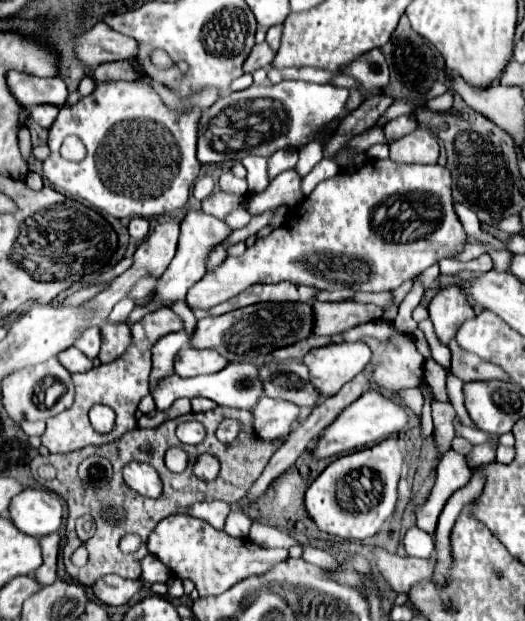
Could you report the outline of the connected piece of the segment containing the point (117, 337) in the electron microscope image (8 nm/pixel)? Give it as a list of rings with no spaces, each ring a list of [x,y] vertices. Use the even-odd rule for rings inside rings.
[[[105,324],[101,328],[101,352],[99,352],[99,360],[103,364],[109,364],[113,360],[117,360],[119,356],[123,356],[125,348],[131,346],[131,330],[127,324]]]

